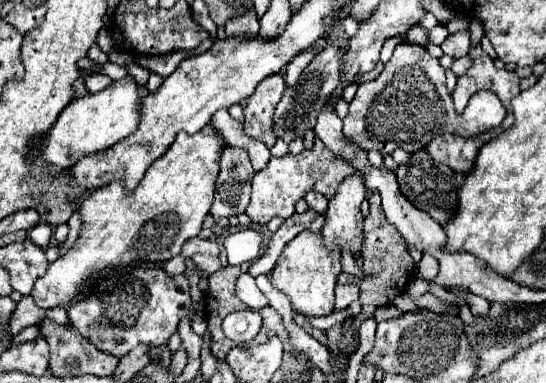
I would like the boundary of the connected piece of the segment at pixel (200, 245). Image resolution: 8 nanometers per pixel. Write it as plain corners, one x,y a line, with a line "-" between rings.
191,238
183,244
181,248
181,256
183,260
189,260
193,254
207,254
207,256
219,256
219,246
217,242
211,240
203,240
203,238

